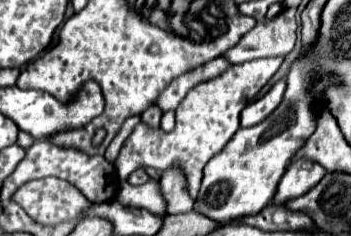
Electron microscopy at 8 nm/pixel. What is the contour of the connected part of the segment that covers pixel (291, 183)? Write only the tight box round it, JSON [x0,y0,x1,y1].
[273,161,325,205]

